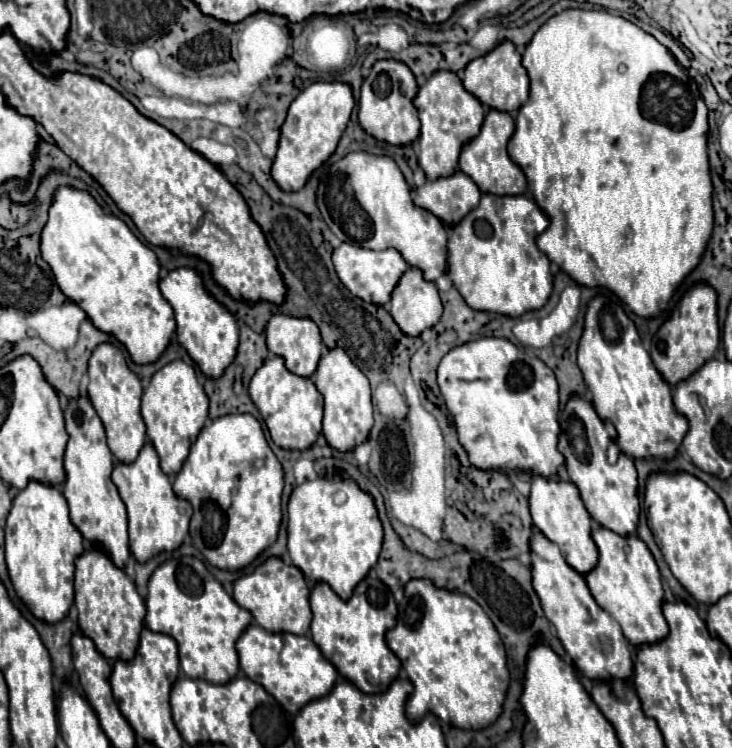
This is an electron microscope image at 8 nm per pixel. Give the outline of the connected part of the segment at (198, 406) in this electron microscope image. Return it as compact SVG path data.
M173 361L159 369L141 399L141 417L147 425L147 437L159 455L159 465L165 475L179 473L189 455L189 447L197 439L207 421L209 399L197 381L197 373L183 361Z

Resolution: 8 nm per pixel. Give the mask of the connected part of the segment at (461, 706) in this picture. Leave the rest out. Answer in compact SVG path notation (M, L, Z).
M427 579L409 581L405 587L405 603L399 607L397 625L387 631L387 645L399 657L415 687L405 707L409 721L419 723L431 713L453 727L479 731L479 727L489 727L503 713L503 701L509 687L505 647L491 619L487 619L485 611L471 597L437 589Z

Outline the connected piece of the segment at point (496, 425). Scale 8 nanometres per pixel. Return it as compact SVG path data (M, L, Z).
M485 337L469 341L451 349L439 363L437 381L449 413L453 415L459 443L467 451L473 467L481 471L531 471L547 479L557 477L557 467L565 463L557 449L561 427L559 427L559 385L555 373L539 361L533 349L517 347L507 339Z

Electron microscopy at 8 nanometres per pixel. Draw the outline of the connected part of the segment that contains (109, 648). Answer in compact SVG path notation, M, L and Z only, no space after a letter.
M97 547L89 549L87 555L83 553L75 565L75 607L79 611L79 631L95 643L95 649L105 659L131 659L135 647L139 647L139 633L145 619L145 601L137 593L135 583Z

